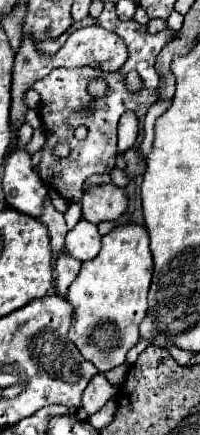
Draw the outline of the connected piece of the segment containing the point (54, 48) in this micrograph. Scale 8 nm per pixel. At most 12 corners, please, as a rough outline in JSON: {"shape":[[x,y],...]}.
{"shape":[[68,33],[55,40],[40,42],[38,49],[53,55],[65,44]]}

